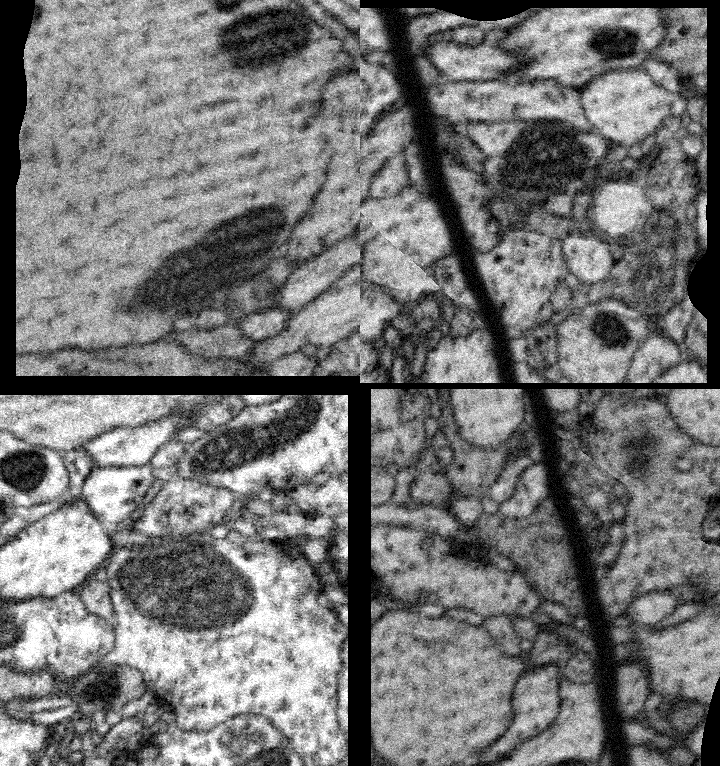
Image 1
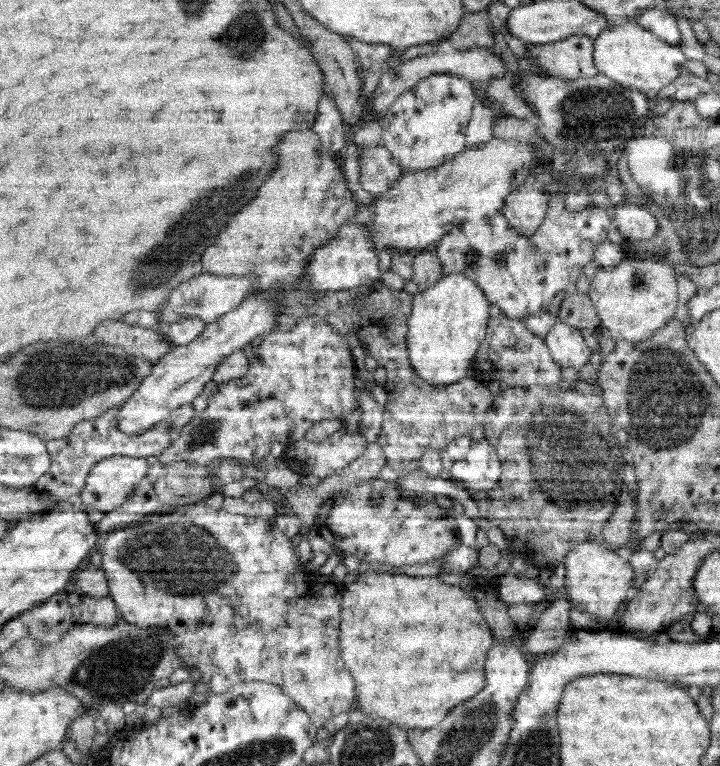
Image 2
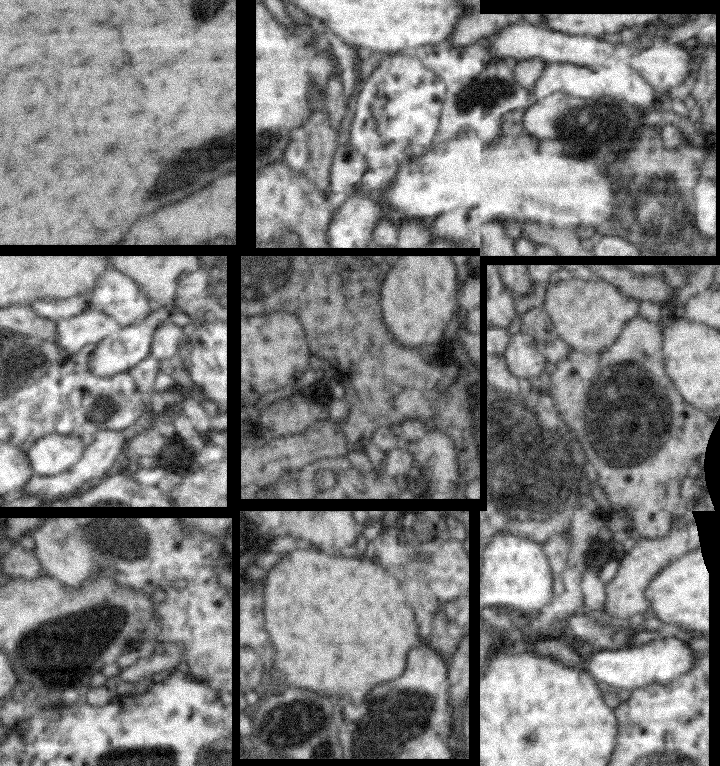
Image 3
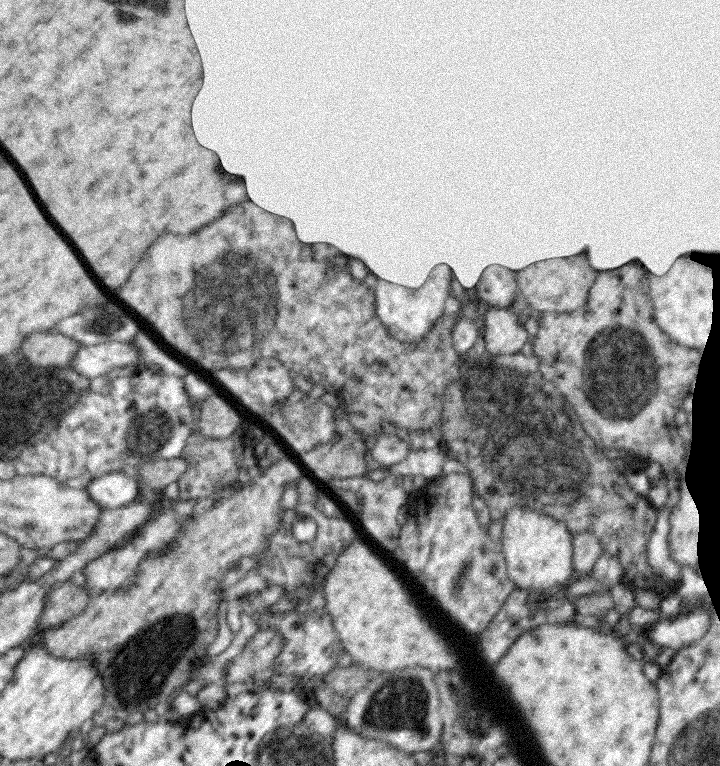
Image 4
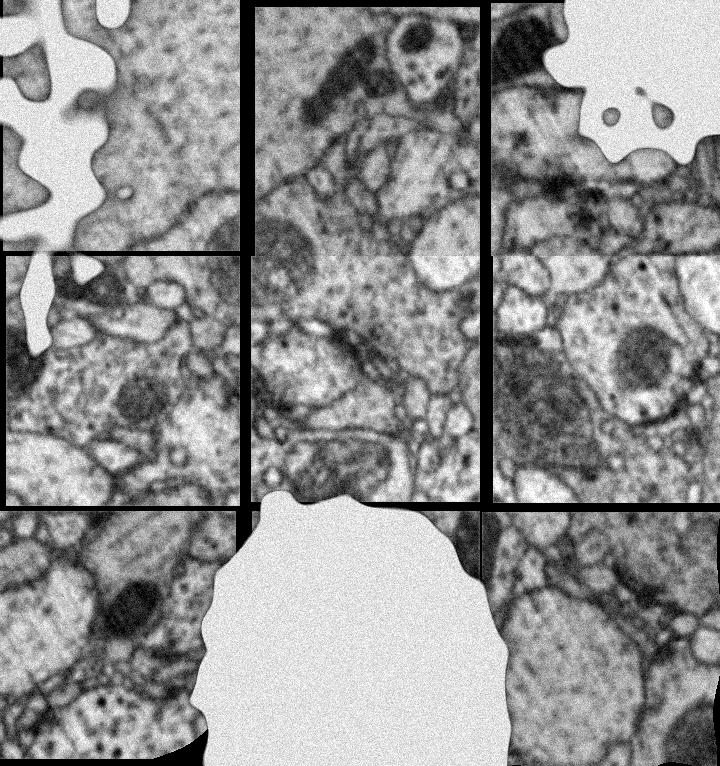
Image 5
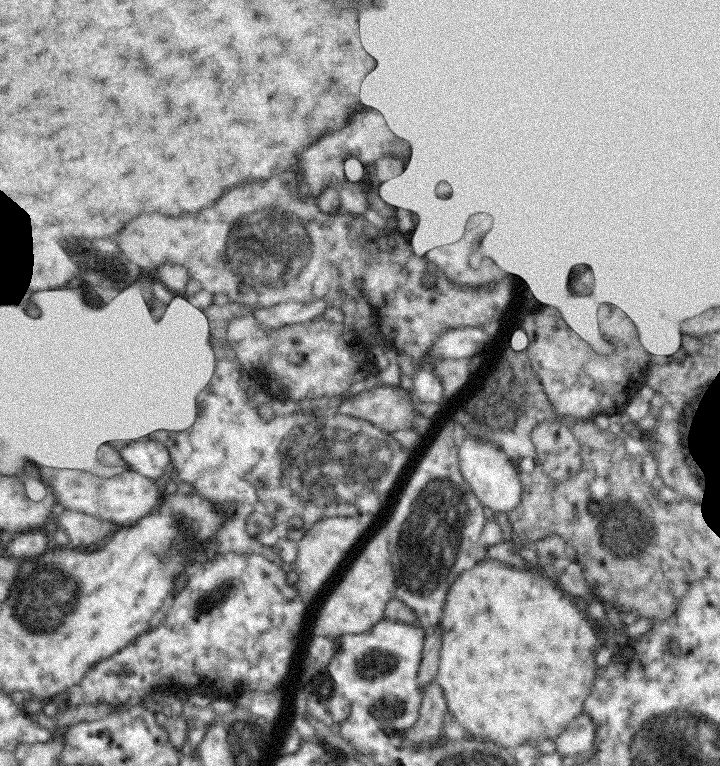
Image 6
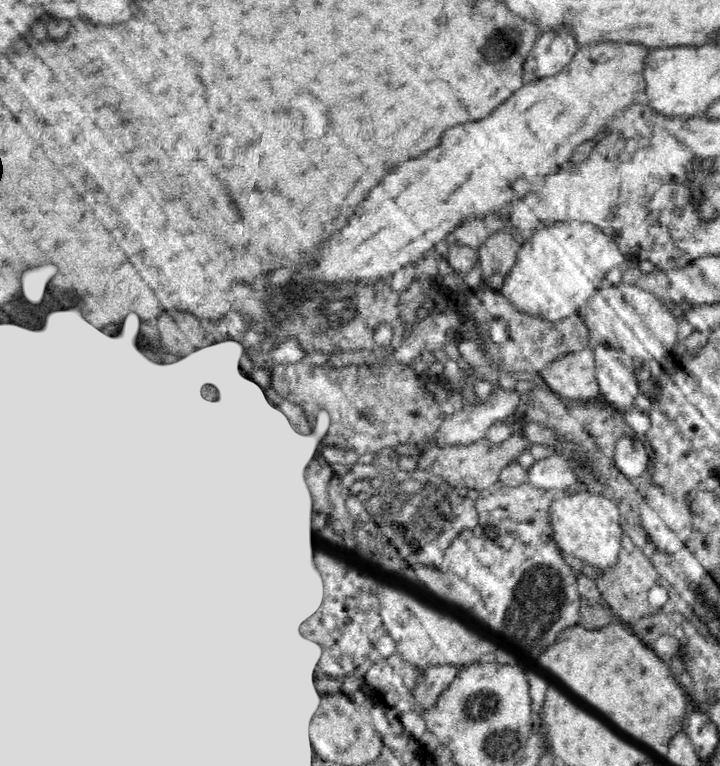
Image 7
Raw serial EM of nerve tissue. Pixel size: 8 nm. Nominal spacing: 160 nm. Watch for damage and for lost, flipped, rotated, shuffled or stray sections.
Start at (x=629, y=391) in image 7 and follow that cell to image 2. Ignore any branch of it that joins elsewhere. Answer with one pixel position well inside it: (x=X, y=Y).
(x=525, y=209)

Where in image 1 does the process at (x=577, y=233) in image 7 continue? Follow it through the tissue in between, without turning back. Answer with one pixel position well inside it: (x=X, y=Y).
(x=466, y=372)

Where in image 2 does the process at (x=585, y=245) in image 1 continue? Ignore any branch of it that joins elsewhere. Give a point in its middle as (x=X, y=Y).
(x=636, y=225)

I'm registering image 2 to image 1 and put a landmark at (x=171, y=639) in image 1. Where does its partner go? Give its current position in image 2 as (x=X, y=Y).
(x=176, y=617)

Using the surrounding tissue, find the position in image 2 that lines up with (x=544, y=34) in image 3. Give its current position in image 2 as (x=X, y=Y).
(x=594, y=1)

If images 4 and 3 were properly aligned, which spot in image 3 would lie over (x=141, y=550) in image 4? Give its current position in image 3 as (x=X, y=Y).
(x=91, y=530)

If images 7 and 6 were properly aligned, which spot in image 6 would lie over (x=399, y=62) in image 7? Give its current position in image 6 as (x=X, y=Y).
(x=315, y=13)

